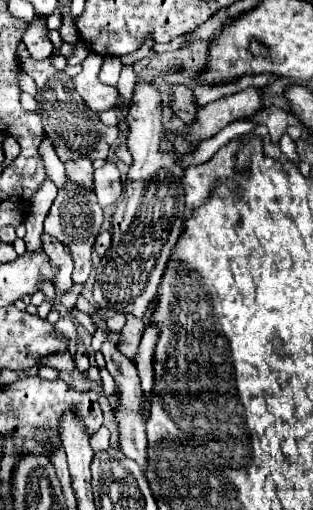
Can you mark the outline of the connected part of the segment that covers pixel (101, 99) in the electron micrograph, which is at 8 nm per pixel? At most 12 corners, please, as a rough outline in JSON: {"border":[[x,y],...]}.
{"border":[[89,54],[73,78],[75,90],[95,112],[111,110],[113,86],[97,78],[103,58]]}

